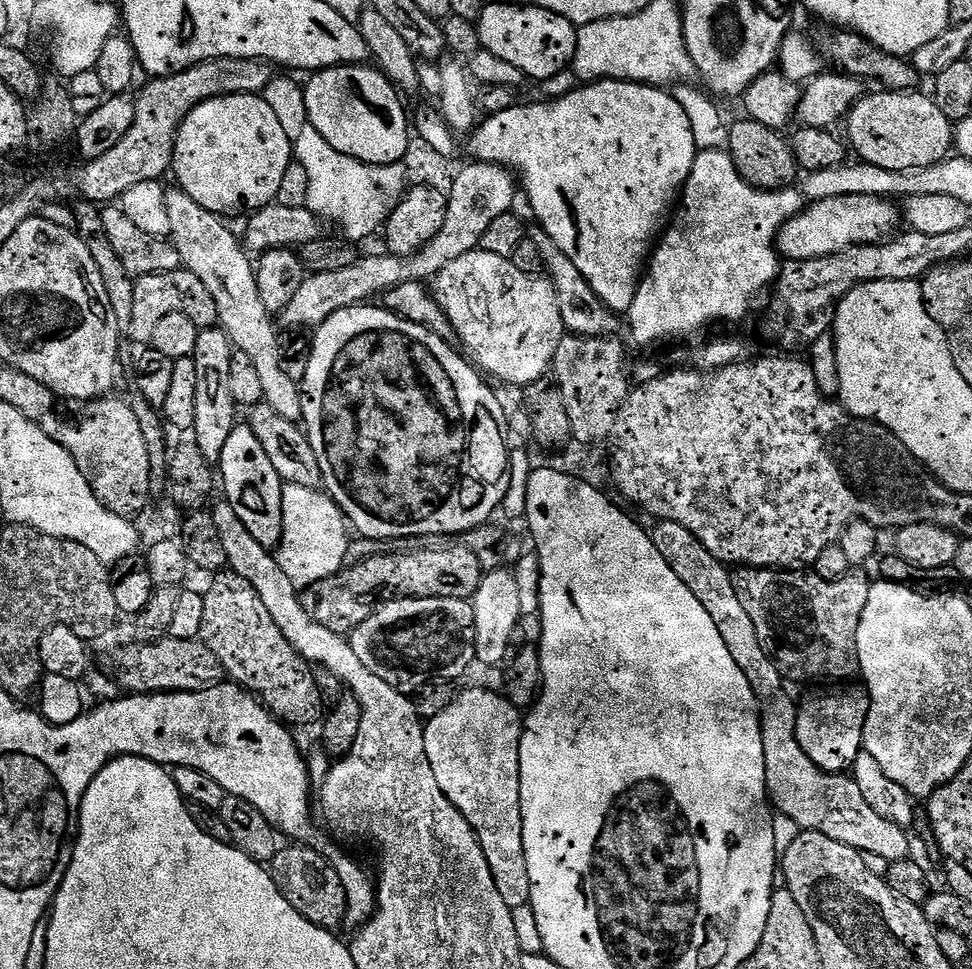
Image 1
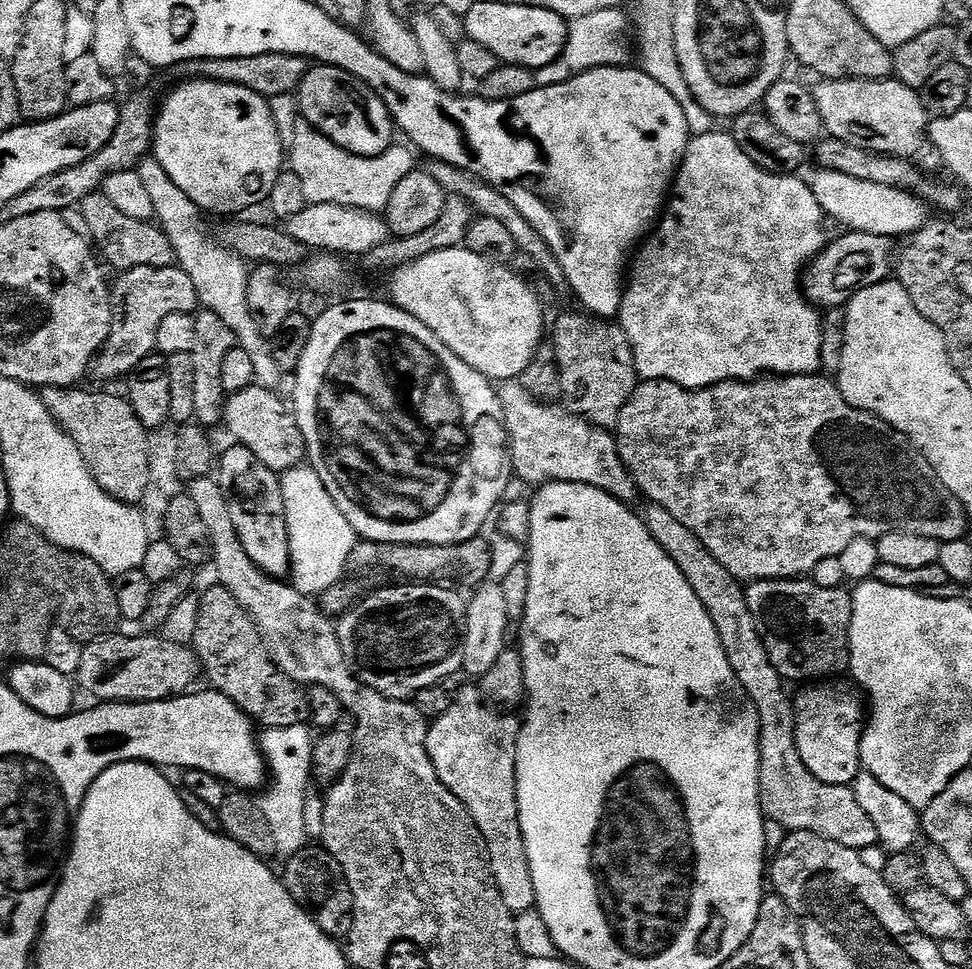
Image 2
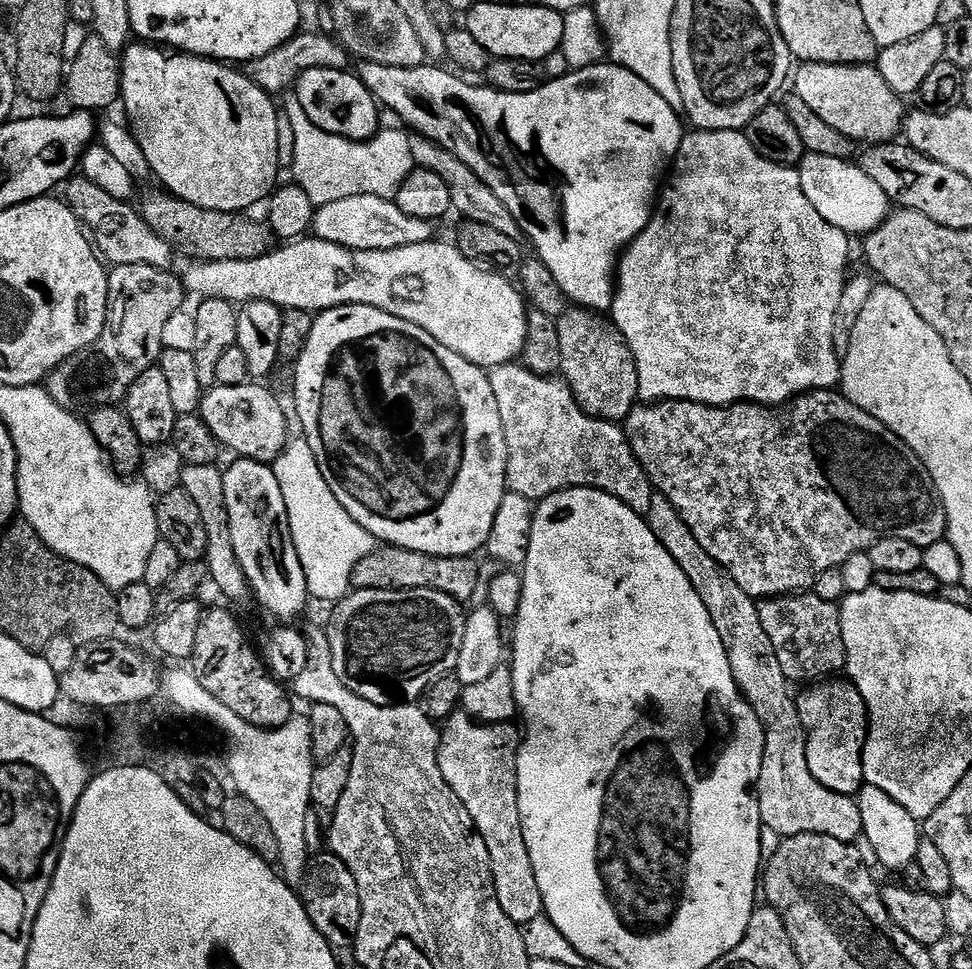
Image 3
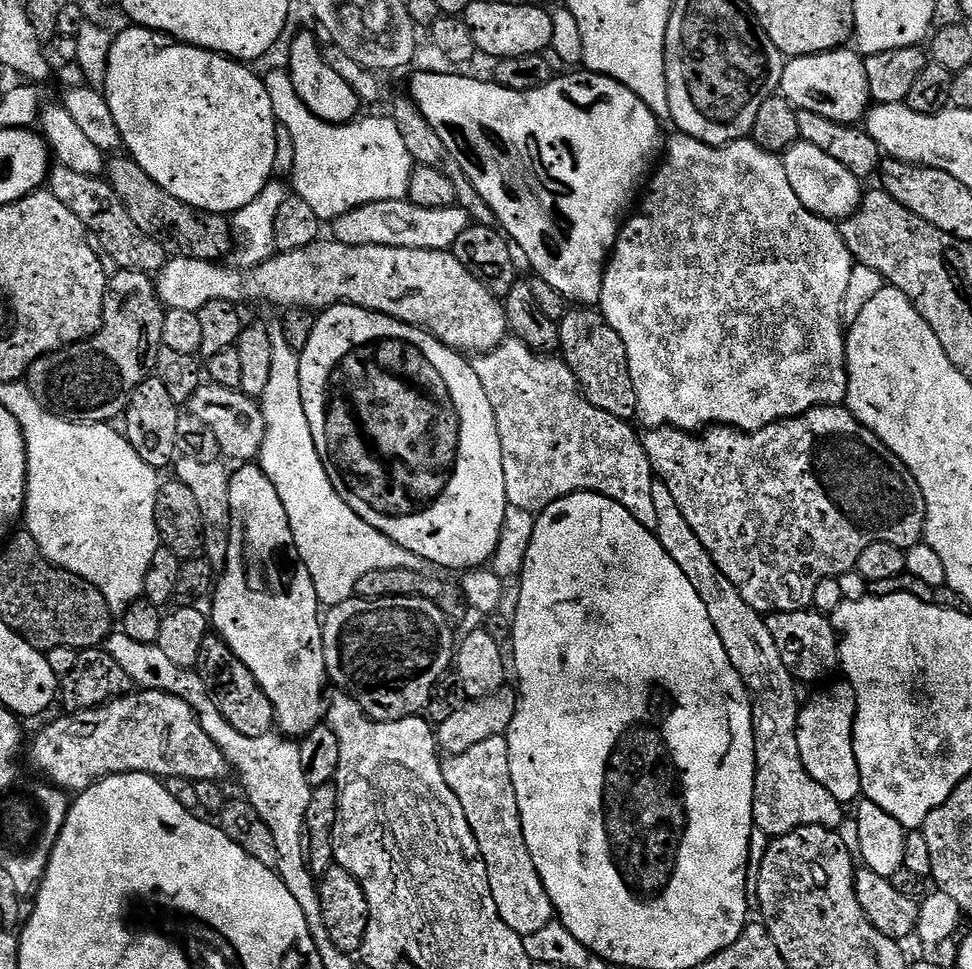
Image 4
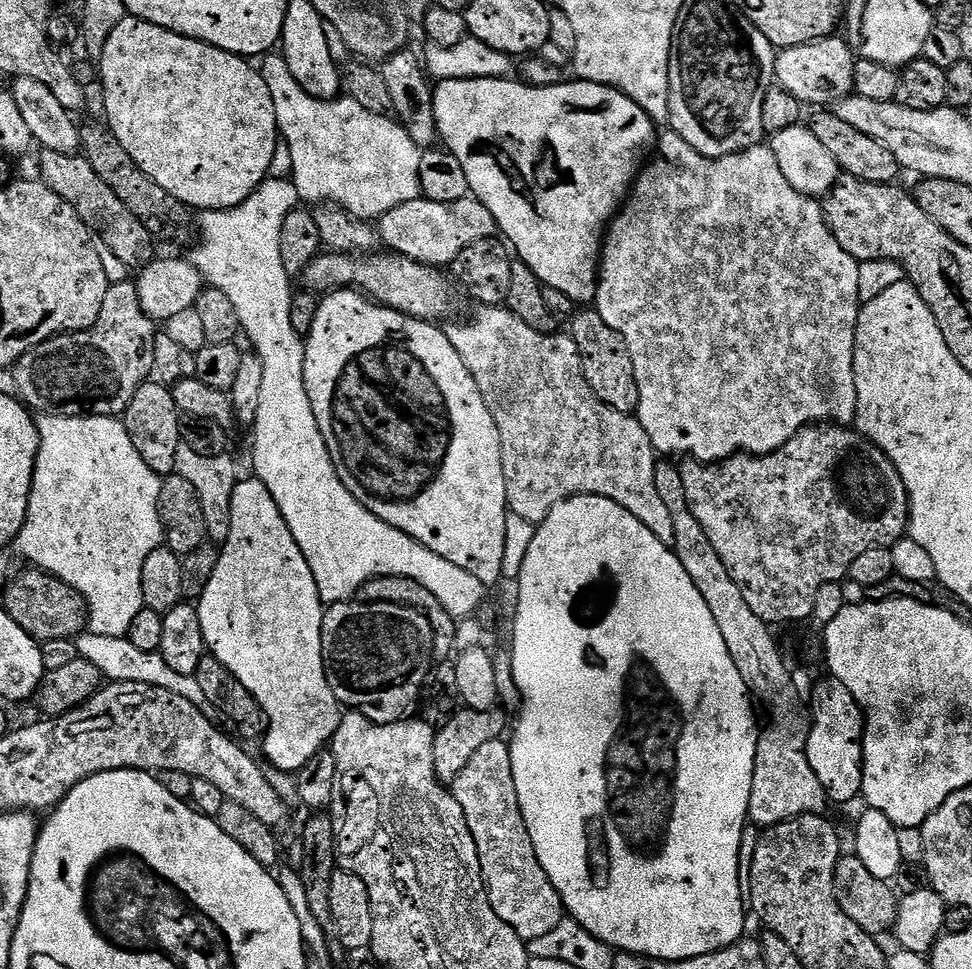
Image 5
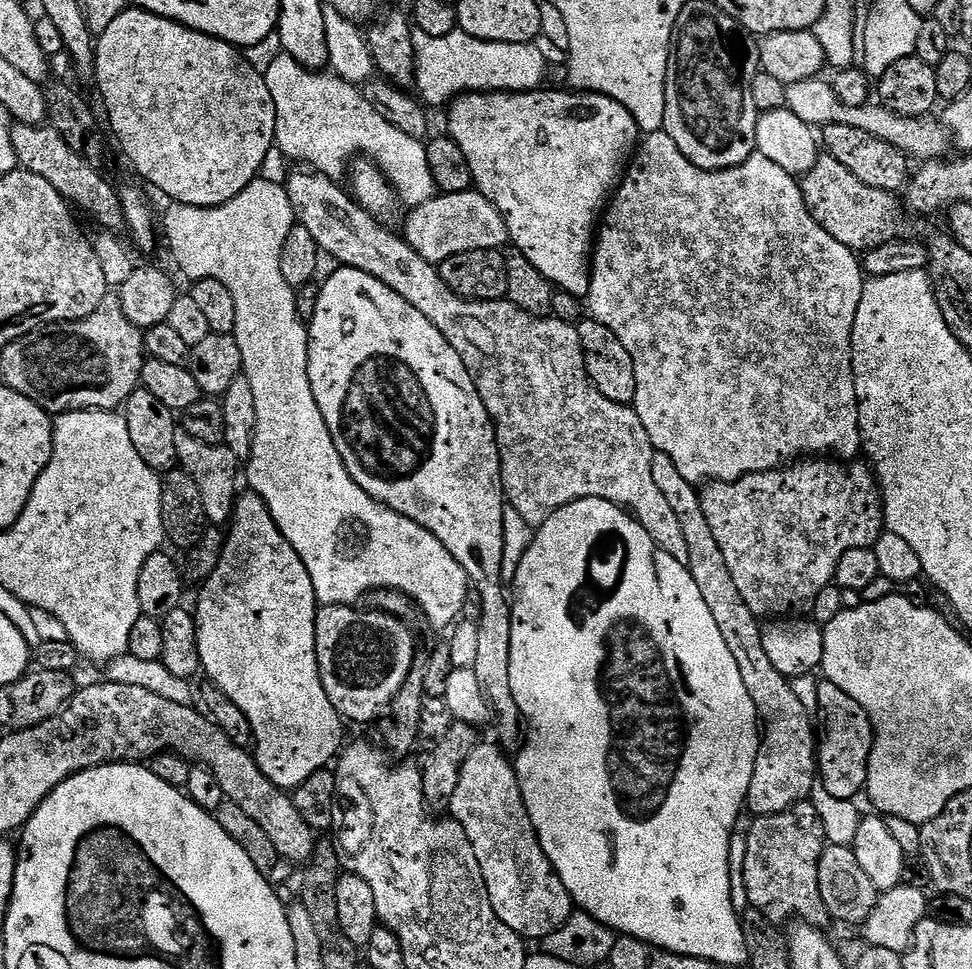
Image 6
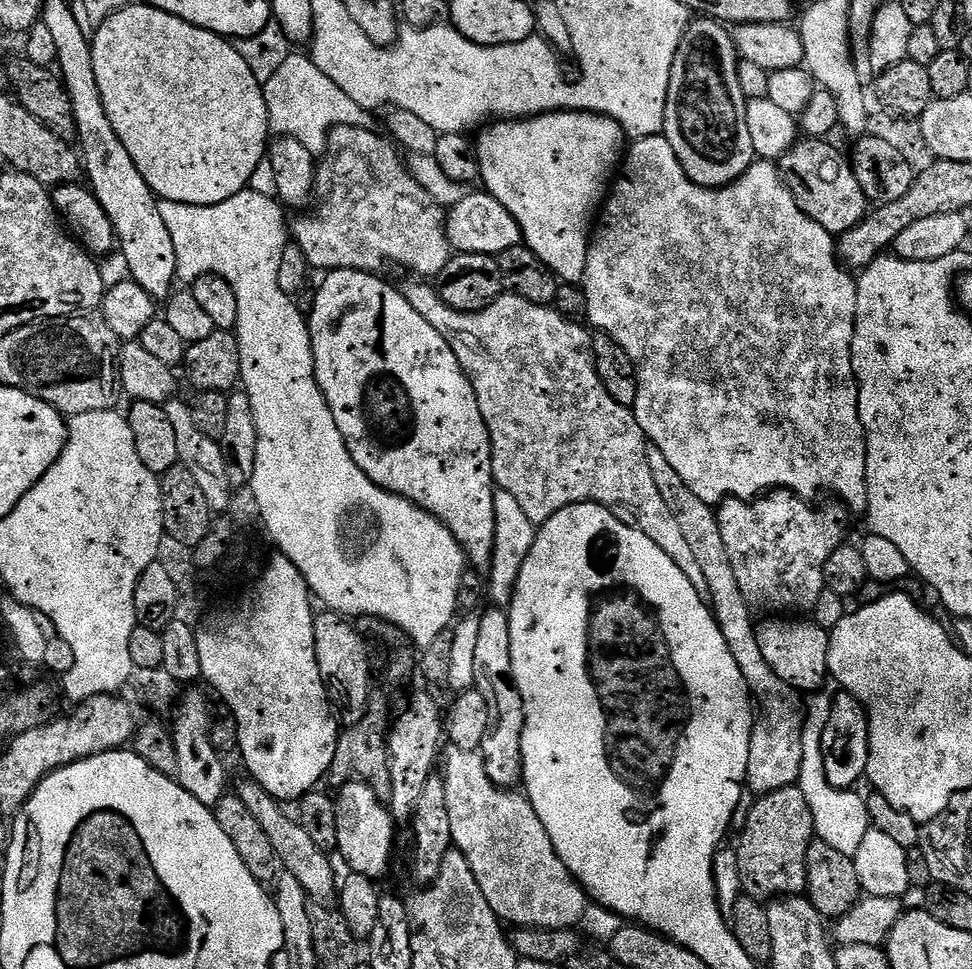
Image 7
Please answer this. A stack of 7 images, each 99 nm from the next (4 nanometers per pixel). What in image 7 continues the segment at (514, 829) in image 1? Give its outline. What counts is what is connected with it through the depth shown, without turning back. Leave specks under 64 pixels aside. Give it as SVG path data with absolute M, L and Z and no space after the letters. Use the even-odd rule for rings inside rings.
M449 747L442 756L442 775L444 777L444 785L446 786L446 807L450 810L452 843L455 851L462 853L466 858L466 862L470 862L470 870L474 870L474 878L478 878L478 886L482 886L482 894L486 894L486 902L490 902L494 914L500 917L501 921L508 926L549 928L550 930L558 930L559 928L575 929L577 925L579 925L582 914L587 910L590 903L588 893L585 892L583 886L572 877L570 870L566 870L562 858L558 858L558 850L554 850L554 842L550 842L550 834L546 834L546 826L542 826L542 818L538 818L538 814L528 800L527 795L520 793L519 796L519 791L499 788L498 785L492 782L490 780L490 774L486 774L484 757L480 752L467 752L461 748Z

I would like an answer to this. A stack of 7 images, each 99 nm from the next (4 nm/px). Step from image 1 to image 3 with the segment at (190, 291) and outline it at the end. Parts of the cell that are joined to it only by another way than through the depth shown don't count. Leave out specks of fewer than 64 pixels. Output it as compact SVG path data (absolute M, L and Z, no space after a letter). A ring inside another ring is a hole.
M117 264L108 272L108 313L102 334L94 347L85 352L66 358L55 370L48 373L46 387L50 398L58 402L66 411L73 414L83 413L83 408L95 410L110 408L127 401L130 386L138 382L138 374L146 374L159 361L161 354L162 330L173 314L185 307L186 293L181 277L175 271L155 268L154 266L126 266Z

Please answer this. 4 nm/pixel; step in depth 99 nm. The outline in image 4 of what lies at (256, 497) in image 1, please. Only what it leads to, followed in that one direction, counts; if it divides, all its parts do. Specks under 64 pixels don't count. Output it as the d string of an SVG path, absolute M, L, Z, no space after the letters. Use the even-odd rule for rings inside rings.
M248 462L237 468L240 469L230 475L228 553L211 595L213 612L210 624L215 635L223 639L239 662L246 666L273 704L279 731L288 738L303 738L321 727L326 716L322 605L314 590L310 570L306 570L294 546L290 518L286 518L286 506L282 506L274 482L270 482L255 463Z

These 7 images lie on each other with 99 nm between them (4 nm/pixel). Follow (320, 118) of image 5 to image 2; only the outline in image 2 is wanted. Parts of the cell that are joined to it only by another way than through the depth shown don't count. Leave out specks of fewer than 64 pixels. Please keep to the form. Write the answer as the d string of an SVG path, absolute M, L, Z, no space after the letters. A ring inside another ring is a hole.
M301 118L298 138L290 149L290 171L302 178L309 204L337 204L380 214L387 209L398 182L414 171L412 155L413 149L408 146L393 146L381 156L350 154Z

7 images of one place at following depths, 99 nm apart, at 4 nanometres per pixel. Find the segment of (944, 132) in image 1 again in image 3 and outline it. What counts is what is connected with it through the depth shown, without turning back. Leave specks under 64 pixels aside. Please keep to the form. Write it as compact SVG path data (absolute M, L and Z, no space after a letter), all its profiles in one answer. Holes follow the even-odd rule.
M801 63L794 72L794 93L822 122L861 145L887 144L901 135L906 119L905 101L896 96L872 64L824 65Z

